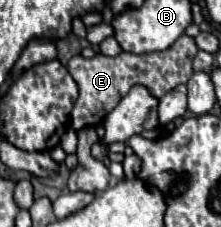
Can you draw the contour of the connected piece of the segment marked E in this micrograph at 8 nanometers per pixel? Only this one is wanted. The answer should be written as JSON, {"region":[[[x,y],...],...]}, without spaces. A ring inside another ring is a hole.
{"region":[[[181,35],[169,49],[149,53],[149,55],[129,55],[123,51],[117,57],[107,57],[101,53],[97,53],[93,59],[85,59],[83,55],[71,57],[67,63],[67,69],[79,87],[79,99],[75,101],[73,111],[69,115],[71,127],[75,131],[79,131],[83,127],[101,125],[103,119],[107,117],[107,113],[117,107],[117,103],[129,93],[129,89],[133,85],[145,85],[145,87],[149,87],[149,91],[155,97],[161,99],[167,91],[171,91],[173,87],[187,83],[191,79],[191,75],[193,75],[191,61],[197,55],[197,51],[199,49],[197,49],[195,41],[187,35]]]}

